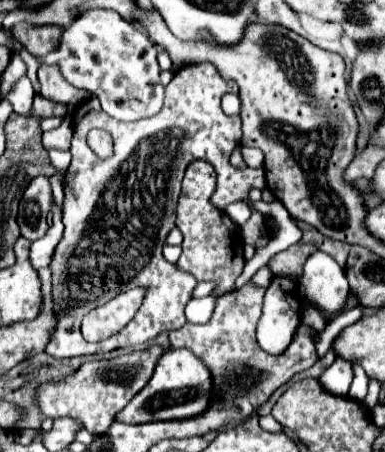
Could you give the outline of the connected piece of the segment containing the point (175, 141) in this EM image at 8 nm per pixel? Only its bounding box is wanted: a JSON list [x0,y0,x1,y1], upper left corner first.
[45,63,265,357]

